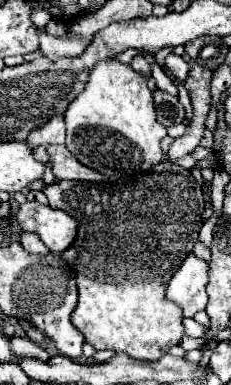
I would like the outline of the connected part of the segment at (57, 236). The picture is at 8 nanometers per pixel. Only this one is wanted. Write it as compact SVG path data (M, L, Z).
M40 203L20 205L16 213L16 221L20 223L22 231L38 233L42 243L56 255L66 247L70 247L78 227L76 219L72 219L68 213Z

